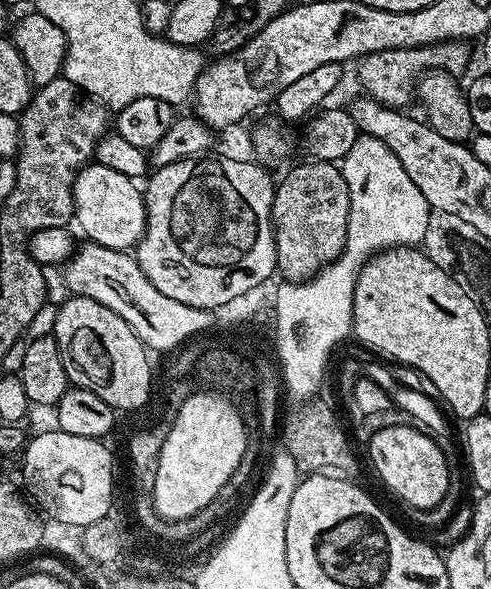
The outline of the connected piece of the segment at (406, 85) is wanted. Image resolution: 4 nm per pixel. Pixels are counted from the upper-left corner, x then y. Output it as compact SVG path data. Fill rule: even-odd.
M463 40L439 42L436 46L418 46L408 50L386 50L367 54L358 63L362 89L376 101L389 107L407 108L413 102L413 91L417 79L426 71L440 69L448 74L459 76L467 66L471 54L467 51L468 43Z

